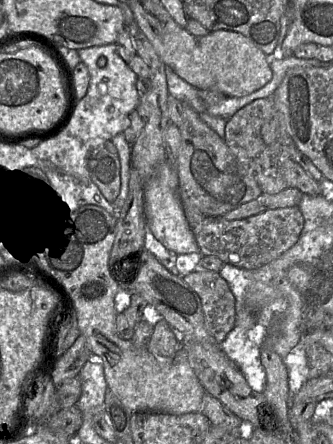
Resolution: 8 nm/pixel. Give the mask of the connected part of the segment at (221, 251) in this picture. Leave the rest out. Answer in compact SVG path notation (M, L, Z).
M298 206L267 210L240 220L205 218L190 227L202 256L213 255L224 263L253 269L278 258L299 239L304 217Z

